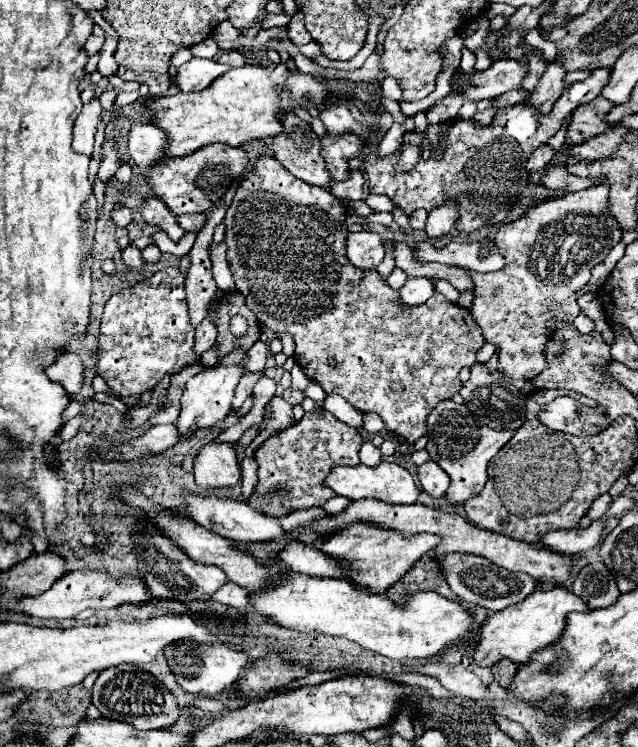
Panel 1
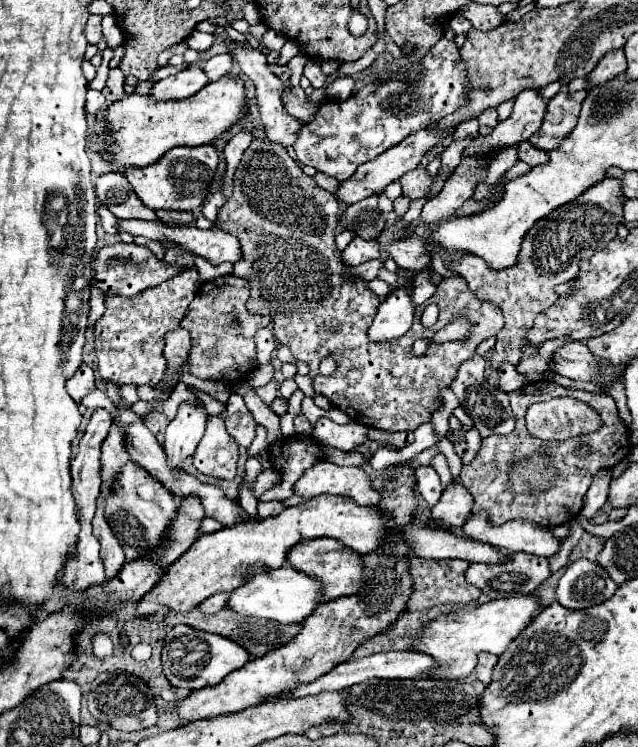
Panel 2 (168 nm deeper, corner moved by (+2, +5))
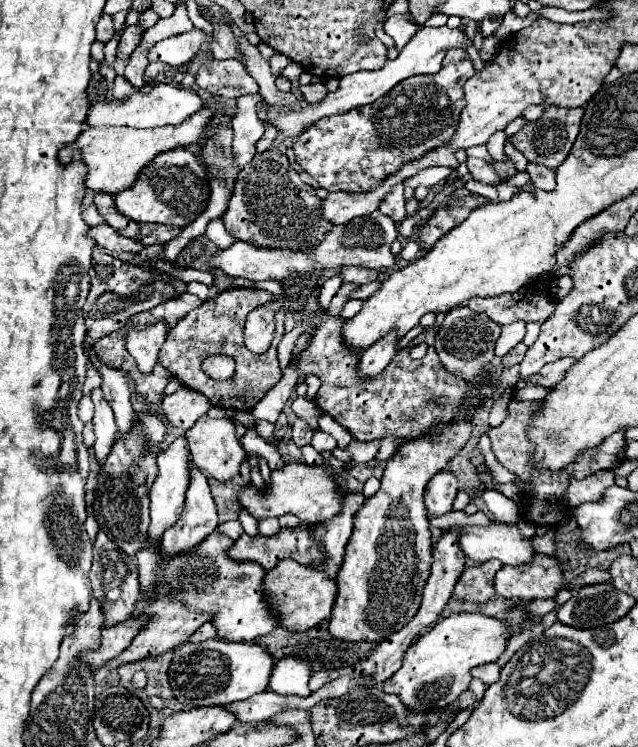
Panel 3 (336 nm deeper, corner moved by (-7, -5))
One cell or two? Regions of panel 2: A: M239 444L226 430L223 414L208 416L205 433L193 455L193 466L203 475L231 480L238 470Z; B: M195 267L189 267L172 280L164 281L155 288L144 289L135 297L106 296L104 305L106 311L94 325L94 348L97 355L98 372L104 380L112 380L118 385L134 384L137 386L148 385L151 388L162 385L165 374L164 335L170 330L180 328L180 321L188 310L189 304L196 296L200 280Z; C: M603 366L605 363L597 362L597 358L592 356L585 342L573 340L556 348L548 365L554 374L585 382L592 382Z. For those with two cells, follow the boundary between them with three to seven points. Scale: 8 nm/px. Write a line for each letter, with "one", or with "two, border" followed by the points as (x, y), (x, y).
A: one
B: one
C: one

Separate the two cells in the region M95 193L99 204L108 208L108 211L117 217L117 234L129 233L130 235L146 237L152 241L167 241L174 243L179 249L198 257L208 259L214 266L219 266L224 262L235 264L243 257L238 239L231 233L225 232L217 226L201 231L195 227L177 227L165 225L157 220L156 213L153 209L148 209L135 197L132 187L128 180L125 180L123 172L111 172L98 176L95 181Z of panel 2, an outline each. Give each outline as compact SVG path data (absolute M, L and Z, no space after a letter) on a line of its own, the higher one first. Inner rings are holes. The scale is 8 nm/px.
M114 171L98 176L95 181L95 193L98 203L107 207L117 220L157 220L155 211L145 207L144 203L135 197L123 172Z
M121 219L117 220L117 234L129 233L130 235L146 237L152 241L167 241L168 243L174 243L179 249L188 252L192 255L198 255L198 257L204 257L208 259L214 266L219 266L224 262L230 262L235 264L243 257L241 247L238 239L231 233L225 232L223 229L217 226L212 226L210 229L201 231L200 228L195 227L177 227L171 225L165 225L160 220L143 221L134 219Z

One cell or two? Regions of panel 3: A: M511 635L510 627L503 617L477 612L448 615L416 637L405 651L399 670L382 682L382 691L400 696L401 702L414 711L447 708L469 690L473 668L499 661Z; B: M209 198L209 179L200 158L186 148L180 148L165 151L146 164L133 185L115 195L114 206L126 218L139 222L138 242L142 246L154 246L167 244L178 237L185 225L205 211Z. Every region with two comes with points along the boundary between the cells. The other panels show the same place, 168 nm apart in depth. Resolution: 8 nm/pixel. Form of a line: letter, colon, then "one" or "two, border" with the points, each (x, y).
A: one
B: two, border (140, 224), (144, 222), (159, 222), (182, 227)

